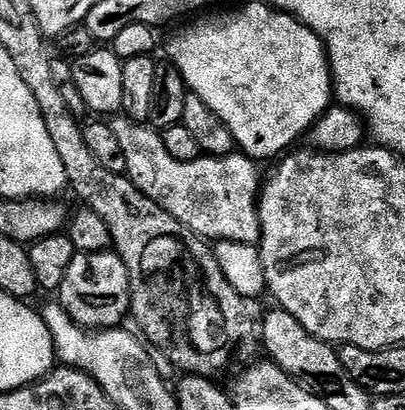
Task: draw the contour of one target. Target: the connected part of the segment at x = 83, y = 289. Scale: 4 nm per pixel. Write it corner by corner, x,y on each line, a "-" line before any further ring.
113,249
75,253
68,276
56,292
56,300
77,326
112,330
123,325
130,314
130,277
124,260

